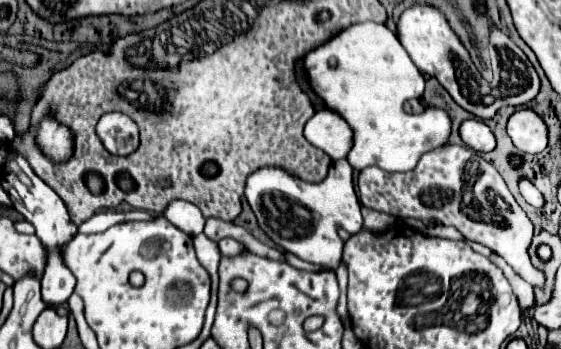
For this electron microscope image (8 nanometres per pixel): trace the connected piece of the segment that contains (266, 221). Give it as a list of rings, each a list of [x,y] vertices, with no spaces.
[[[346,159],[334,161],[326,179],[320,183],[304,183],[282,167],[260,167],[248,175],[244,195],[260,229],[278,247],[304,261],[330,269],[336,269],[342,259],[344,241],[340,239],[338,229],[346,229],[354,235],[362,227],[360,201],[352,183],[352,165]]]

